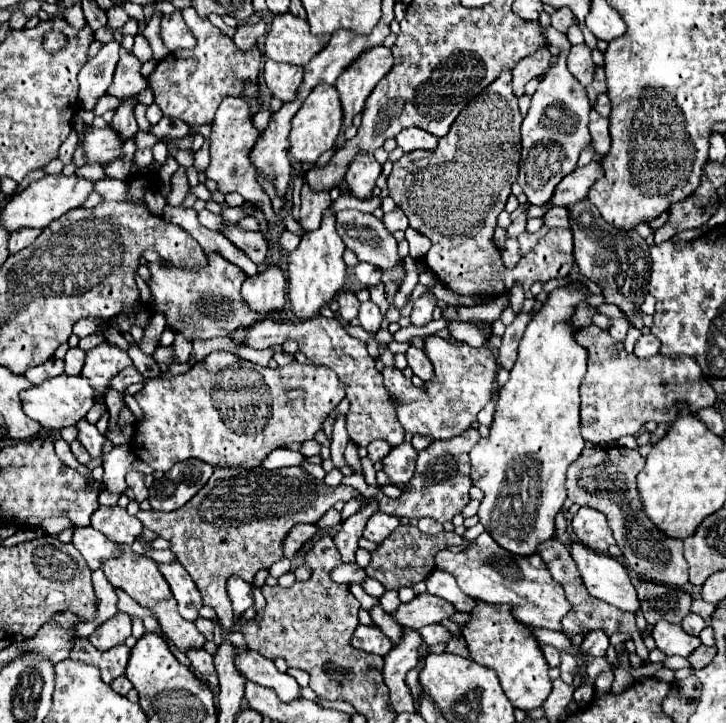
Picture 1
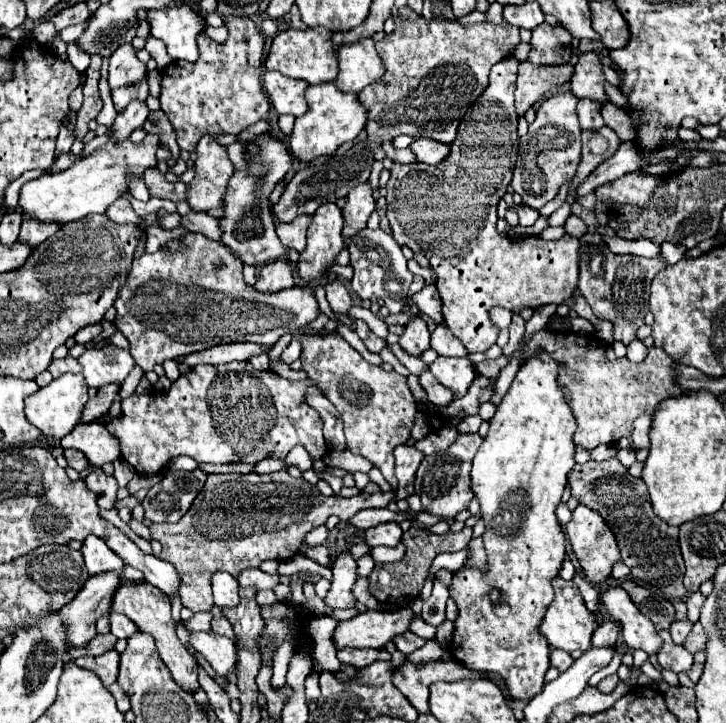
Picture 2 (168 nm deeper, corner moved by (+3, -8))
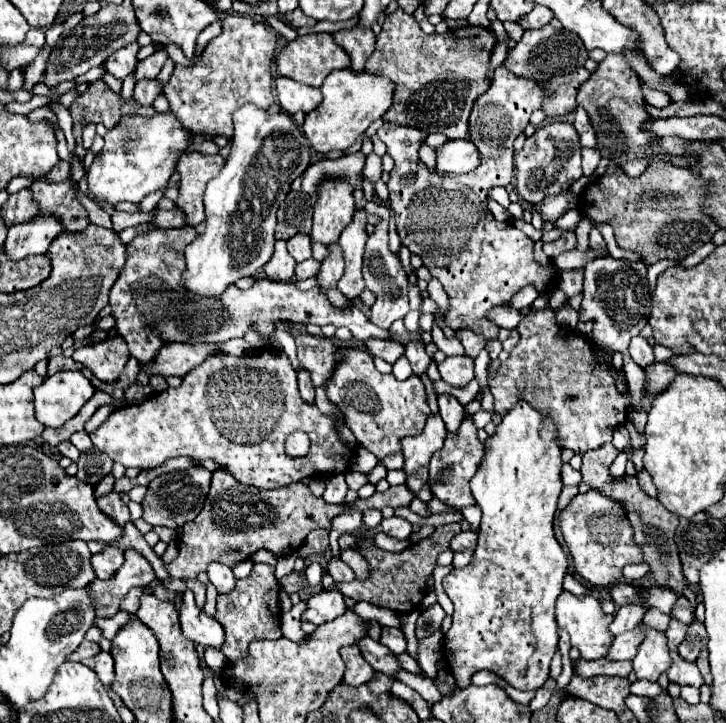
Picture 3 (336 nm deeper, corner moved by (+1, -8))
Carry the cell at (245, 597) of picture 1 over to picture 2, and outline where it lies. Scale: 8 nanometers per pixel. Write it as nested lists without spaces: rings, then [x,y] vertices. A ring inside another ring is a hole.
[[[216,571],[212,575],[212,591],[214,591],[214,603],[218,607],[238,605],[238,581],[230,573]]]

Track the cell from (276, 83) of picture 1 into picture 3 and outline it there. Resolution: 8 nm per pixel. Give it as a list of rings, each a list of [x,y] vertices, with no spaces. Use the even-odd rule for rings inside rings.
[[[276,77],[276,91],[278,91],[280,107],[290,115],[296,111],[308,113],[316,105],[320,105],[320,99],[322,99],[320,89],[302,85],[288,77]]]

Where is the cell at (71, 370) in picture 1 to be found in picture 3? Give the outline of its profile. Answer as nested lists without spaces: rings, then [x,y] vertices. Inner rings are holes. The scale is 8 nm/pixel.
[[[58,355],[58,357],[52,357],[48,359],[48,375],[54,375],[58,371],[64,371],[64,369],[82,369],[84,365],[76,363],[72,357],[64,357],[64,355]]]

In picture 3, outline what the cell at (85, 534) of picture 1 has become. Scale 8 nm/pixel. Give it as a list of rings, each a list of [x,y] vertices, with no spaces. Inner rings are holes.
[[[104,547],[100,553],[92,555],[92,569],[98,579],[112,577],[124,563],[124,551],[118,547]]]

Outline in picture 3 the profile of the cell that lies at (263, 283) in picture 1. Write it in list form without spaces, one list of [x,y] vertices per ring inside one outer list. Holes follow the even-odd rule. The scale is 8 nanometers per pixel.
[[[278,241],[272,259],[264,265],[264,273],[272,281],[292,281],[294,267],[296,267],[296,261],[290,257],[286,249],[286,241]]]

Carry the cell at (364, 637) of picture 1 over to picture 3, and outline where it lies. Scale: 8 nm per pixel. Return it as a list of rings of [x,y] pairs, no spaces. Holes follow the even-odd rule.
[[[356,645],[350,647],[342,647],[340,655],[346,663],[346,671],[344,671],[344,683],[348,685],[362,685],[368,683],[374,677],[372,667],[368,667],[368,661],[364,659],[364,655],[360,655],[360,649]]]

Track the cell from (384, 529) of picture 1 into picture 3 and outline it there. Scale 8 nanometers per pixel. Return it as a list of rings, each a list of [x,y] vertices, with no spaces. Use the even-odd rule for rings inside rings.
[[[400,517],[382,519],[380,529],[382,529],[386,535],[394,537],[394,539],[408,539],[410,533],[412,533],[412,525],[410,525],[406,519],[400,519]]]

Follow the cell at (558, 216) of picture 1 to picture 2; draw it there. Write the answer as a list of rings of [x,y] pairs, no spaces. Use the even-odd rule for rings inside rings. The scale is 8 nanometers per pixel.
[[[570,215],[564,227],[566,227],[566,233],[570,233],[572,237],[582,237],[584,231],[588,233],[588,225],[580,217],[576,217],[576,215]]]

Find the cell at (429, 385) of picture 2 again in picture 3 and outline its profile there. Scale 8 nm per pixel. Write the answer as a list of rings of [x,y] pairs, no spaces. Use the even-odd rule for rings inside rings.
[[[438,395],[438,407],[440,407],[440,417],[446,423],[446,429],[456,431],[464,419],[462,403],[452,395]]]

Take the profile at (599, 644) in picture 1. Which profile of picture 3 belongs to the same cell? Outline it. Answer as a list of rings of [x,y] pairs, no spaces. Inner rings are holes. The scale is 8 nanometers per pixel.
[[[624,605],[616,611],[614,621],[610,623],[610,633],[616,637],[628,629],[634,629],[636,623],[640,623],[644,617],[644,609],[640,605]]]

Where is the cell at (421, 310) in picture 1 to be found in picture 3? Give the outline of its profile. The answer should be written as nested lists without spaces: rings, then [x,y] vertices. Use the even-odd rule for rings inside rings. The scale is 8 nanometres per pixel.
[[[422,339],[408,341],[408,343],[406,343],[406,353],[404,353],[404,355],[406,355],[406,359],[410,361],[412,371],[414,371],[416,375],[426,373],[426,367],[428,367],[428,363],[430,363],[430,355],[426,353]]]

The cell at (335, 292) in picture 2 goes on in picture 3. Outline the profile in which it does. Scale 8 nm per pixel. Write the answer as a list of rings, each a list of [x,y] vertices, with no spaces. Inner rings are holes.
[[[338,243],[328,245],[328,249],[330,249],[330,255],[322,261],[322,267],[318,273],[318,283],[324,289],[334,289],[344,273],[344,259],[342,259],[342,251],[340,251]]]

